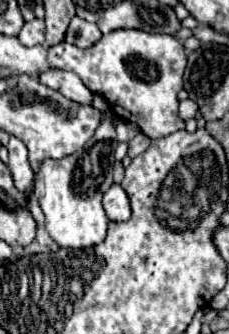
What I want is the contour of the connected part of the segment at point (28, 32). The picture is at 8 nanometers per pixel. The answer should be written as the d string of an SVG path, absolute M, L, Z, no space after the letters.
M33 19L33 21L29 21L29 23L23 25L23 29L19 33L19 41L25 47L33 47L33 45L43 43L43 35L45 35L45 23L43 23L43 19Z

